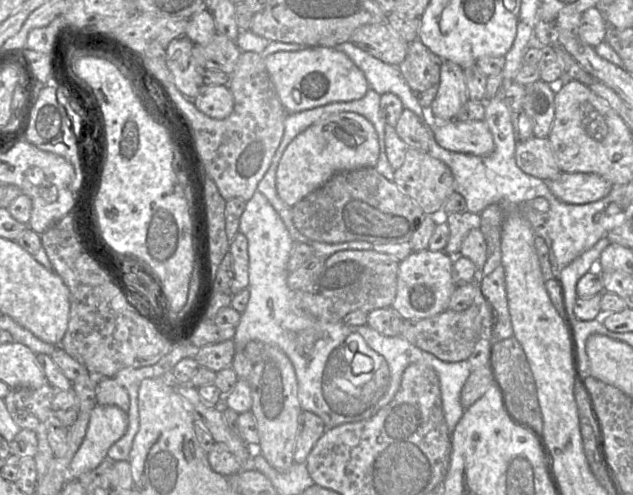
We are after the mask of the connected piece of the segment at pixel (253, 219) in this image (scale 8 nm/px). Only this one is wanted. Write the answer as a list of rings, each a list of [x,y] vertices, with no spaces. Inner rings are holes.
[[[259,191],[246,201],[239,221],[239,232],[245,235],[248,242],[249,284],[247,290],[250,297],[246,309],[241,313],[239,324],[235,328],[233,341],[236,345],[236,352],[242,352],[250,341],[261,341],[278,347],[294,367],[298,383],[297,394],[302,409],[320,417],[327,429],[371,418],[393,399],[400,386],[403,372],[410,364],[427,365],[434,370],[439,380],[442,411],[447,428],[450,433],[454,430],[465,411],[461,405],[460,395],[471,373],[471,365],[467,360],[444,362],[433,354],[412,345],[400,335],[388,337],[367,325],[349,326],[343,322],[323,321],[303,310],[299,305],[297,292],[291,290],[287,284],[288,262],[296,242],[292,239],[278,212]]]

